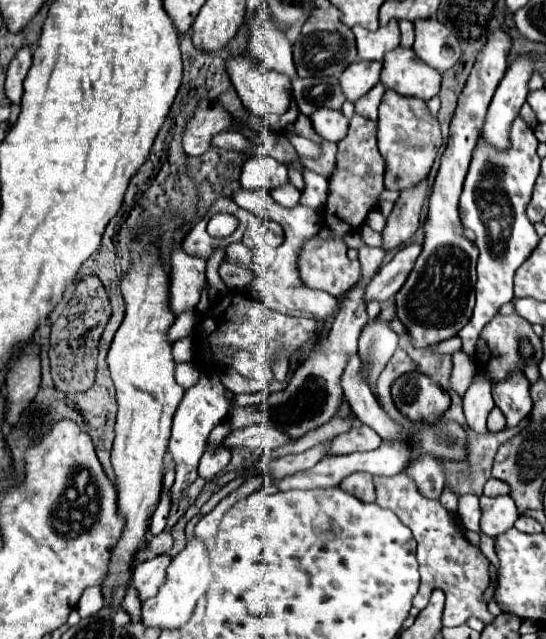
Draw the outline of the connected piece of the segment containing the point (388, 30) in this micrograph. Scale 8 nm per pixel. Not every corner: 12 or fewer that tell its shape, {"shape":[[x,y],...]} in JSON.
{"shape":[[397,19],[377,31],[355,25],[359,57],[381,61],[401,41]]}

